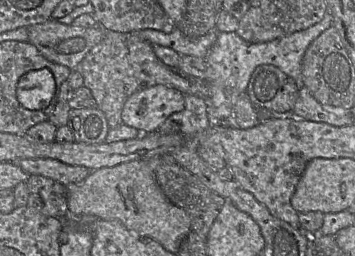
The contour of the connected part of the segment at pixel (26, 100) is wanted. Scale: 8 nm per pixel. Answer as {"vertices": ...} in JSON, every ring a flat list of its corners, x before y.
{"vertices":[[49,69,30,71,18,81,16,97,26,109,41,110,52,101,56,92,55,78]]}

